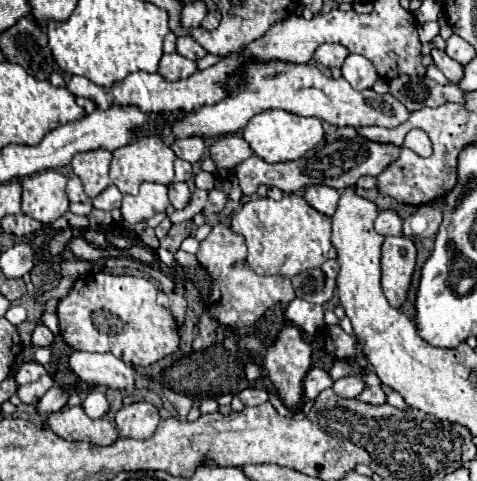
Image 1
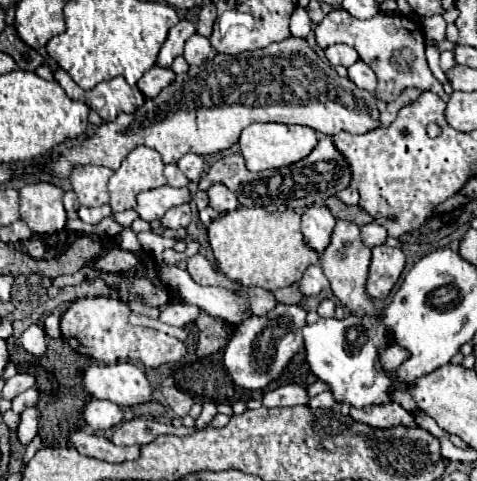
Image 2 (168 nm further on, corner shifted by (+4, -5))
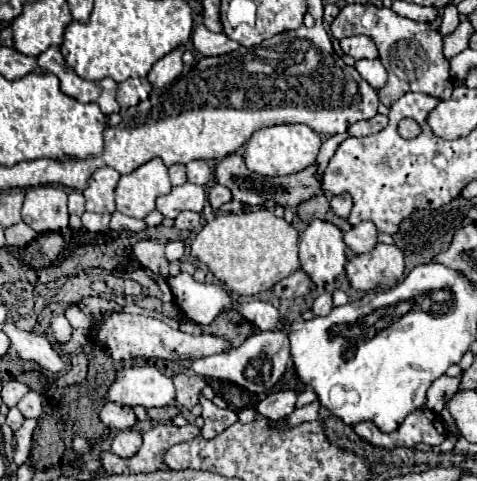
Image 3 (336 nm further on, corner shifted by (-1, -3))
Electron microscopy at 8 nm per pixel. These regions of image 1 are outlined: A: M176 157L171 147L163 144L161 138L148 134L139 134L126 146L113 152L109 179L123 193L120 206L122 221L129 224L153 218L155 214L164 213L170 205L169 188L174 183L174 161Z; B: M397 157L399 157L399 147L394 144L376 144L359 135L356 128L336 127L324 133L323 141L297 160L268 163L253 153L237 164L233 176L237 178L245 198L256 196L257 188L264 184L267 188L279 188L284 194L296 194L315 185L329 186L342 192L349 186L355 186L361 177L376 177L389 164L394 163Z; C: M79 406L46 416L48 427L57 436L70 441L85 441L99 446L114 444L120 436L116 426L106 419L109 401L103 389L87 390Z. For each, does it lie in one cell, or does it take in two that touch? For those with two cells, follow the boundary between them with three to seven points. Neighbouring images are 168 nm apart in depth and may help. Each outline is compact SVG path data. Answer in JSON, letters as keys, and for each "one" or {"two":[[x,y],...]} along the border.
{"A":{"two":[[167,185],[145,181],[134,194],[125,193],[123,195]]},"B":"one","C":{"two":[[80,404],[89,416],[94,418],[105,417]]}}

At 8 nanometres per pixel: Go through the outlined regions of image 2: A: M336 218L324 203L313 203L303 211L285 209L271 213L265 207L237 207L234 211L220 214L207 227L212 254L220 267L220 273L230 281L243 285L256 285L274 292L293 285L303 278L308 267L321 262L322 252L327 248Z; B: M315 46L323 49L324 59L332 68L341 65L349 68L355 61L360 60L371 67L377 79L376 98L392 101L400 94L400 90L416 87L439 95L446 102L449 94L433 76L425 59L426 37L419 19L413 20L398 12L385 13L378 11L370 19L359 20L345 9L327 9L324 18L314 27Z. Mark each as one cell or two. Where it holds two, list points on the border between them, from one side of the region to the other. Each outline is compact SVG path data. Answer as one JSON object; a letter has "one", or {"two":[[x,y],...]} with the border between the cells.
{"A":{"two":[[301,211],[300,230],[304,240],[321,253]]},"B":{"two":[[323,49],[335,43],[348,44],[358,55],[359,59]]}}

